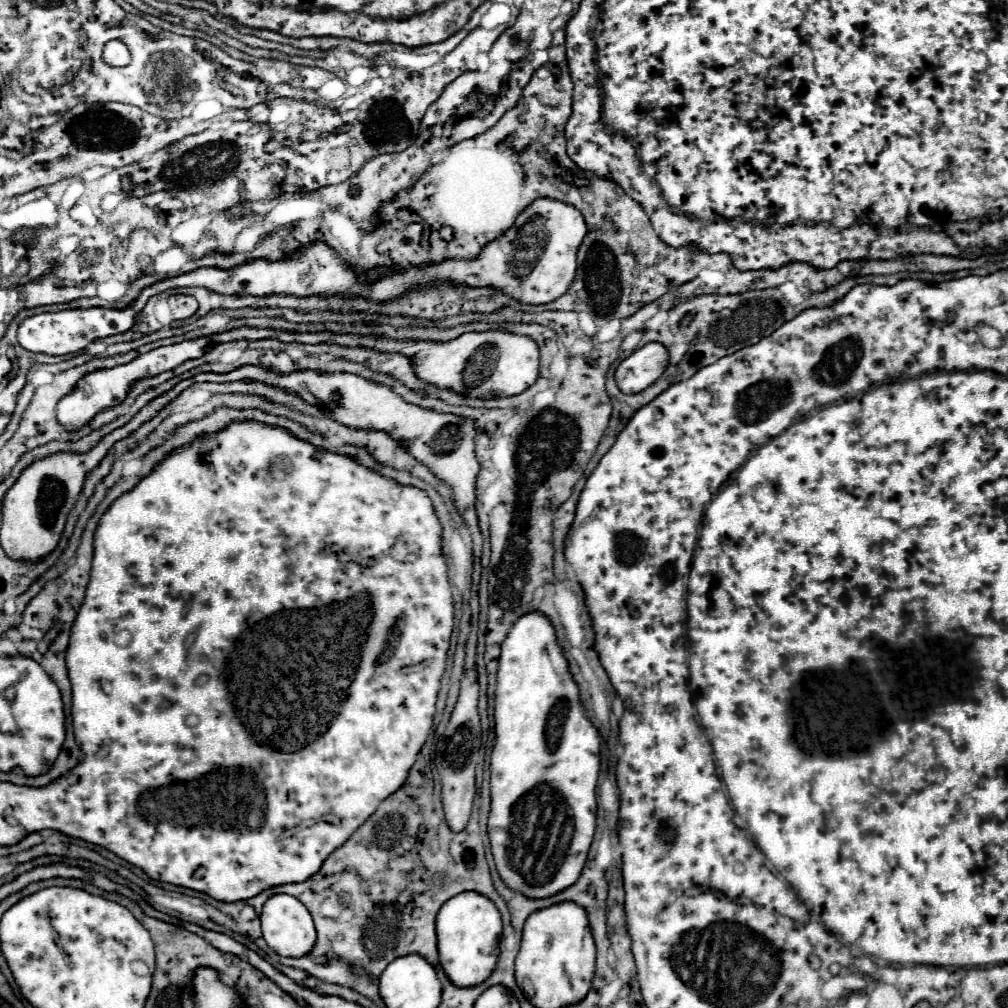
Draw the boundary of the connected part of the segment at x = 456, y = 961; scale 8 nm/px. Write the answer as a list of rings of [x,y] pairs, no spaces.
[[[474,891],[460,893],[448,899],[436,917],[436,935],[438,935],[438,955],[440,965],[446,971],[452,985],[476,987],[484,983],[492,971],[496,969],[498,961],[498,939],[502,931],[500,913],[490,899],[484,895],[476,895]]]

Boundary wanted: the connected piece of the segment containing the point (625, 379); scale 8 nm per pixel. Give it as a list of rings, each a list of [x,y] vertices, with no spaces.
[[[648,343],[640,349],[636,349],[630,357],[626,357],[616,373],[616,385],[622,393],[634,395],[650,387],[666,369],[668,363],[668,353],[664,345],[660,343]]]

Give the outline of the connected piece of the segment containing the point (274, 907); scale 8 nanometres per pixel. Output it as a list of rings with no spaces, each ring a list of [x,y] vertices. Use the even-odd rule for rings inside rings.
[[[274,895],[264,903],[260,913],[262,935],[270,949],[274,949],[282,957],[304,957],[316,945],[316,927],[308,909],[292,895]]]

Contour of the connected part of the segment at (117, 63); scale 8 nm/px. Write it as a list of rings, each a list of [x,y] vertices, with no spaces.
[[[110,41],[106,43],[104,47],[104,53],[102,53],[102,61],[106,65],[112,65],[112,67],[124,67],[130,63],[130,53],[126,49],[124,43],[120,41]]]

